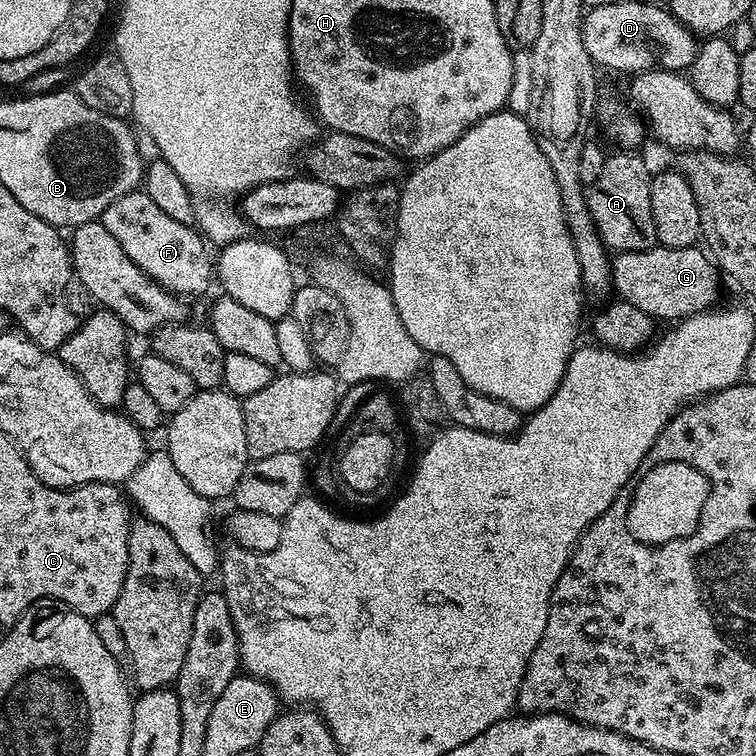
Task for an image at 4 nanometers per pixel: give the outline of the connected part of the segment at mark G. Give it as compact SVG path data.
M703 247L661 248L645 252L621 252L612 260L612 288L621 300L638 306L657 322L679 322L706 312L720 296L721 273Z

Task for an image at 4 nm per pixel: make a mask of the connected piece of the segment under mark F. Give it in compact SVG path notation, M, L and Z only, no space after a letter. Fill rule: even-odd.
M137 190L110 202L104 211L102 223L106 230L110 230L110 234L114 234L114 238L118 238L118 246L130 254L130 262L134 262L134 266L141 268L155 284L177 297L200 296L214 284L214 260L213 257L208 257L210 248L203 235L193 225L170 218L144 191Z

